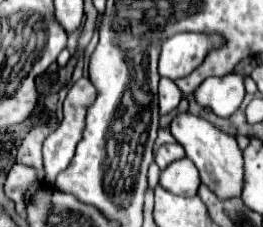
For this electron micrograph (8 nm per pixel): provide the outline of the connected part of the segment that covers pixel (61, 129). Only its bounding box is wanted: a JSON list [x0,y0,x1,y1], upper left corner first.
[43,76,97,184]

